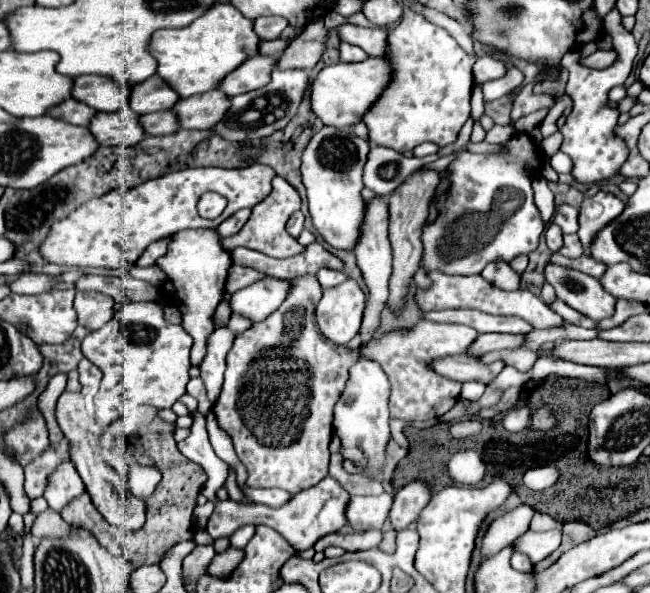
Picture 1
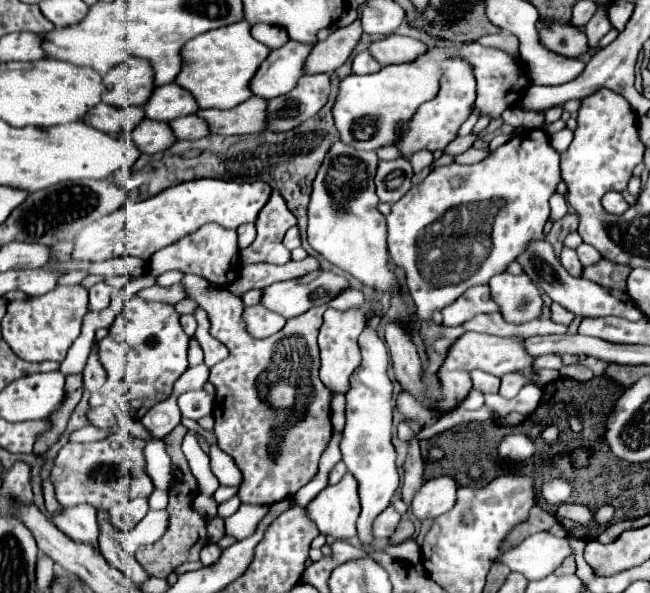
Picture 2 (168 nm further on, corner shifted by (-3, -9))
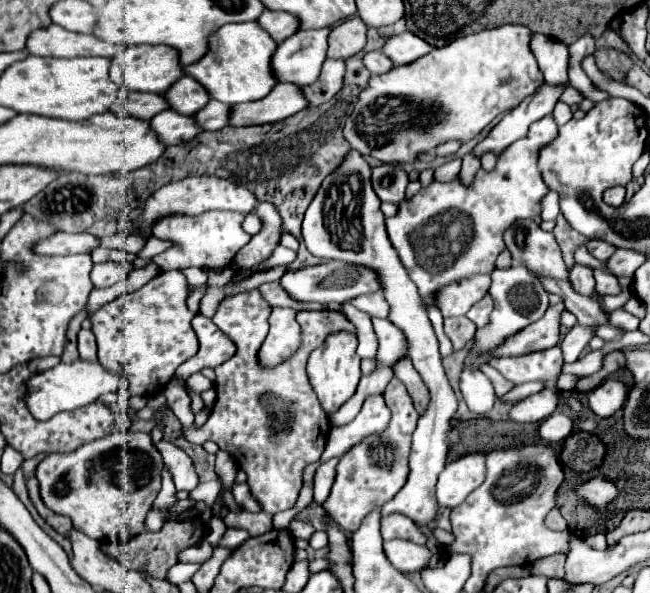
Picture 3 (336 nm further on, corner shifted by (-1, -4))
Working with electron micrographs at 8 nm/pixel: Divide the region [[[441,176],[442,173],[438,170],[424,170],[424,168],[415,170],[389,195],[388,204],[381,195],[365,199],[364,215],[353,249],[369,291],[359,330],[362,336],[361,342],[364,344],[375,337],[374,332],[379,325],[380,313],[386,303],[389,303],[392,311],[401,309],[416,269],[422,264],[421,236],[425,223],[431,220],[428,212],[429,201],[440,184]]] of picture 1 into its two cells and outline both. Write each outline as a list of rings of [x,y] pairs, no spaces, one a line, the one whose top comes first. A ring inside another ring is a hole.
[[[424,168],[415,170],[389,195],[389,239],[393,251],[393,269],[389,280],[387,303],[392,311],[401,309],[416,269],[422,264],[423,242],[421,236],[425,223],[431,220],[428,212],[429,201],[440,184],[441,176],[442,173],[438,170],[424,170]]]
[[[374,195],[373,198],[365,199],[364,215],[353,251],[369,291],[362,326],[359,330],[362,336],[361,342],[366,344],[375,337],[374,332],[379,325],[381,310],[384,309],[389,297],[389,280],[393,269],[393,251],[389,239],[389,205],[384,202],[383,196]]]

